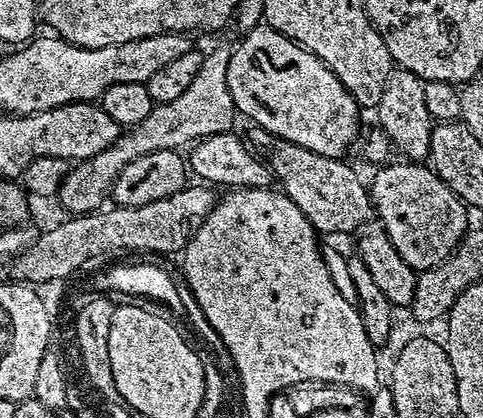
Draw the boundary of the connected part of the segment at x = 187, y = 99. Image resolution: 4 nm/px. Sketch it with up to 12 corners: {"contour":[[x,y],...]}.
{"contour":[[233,47],[62,181],[71,215],[103,207],[123,166],[233,129]]}

